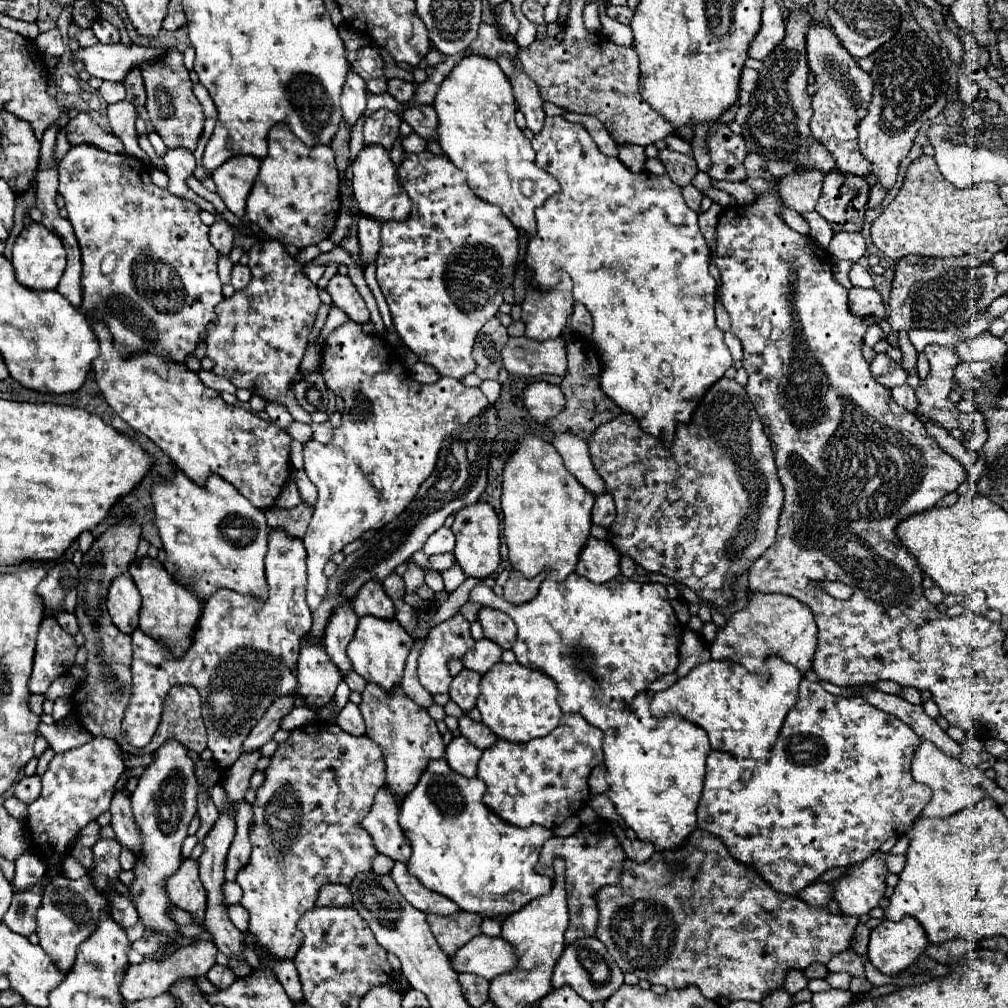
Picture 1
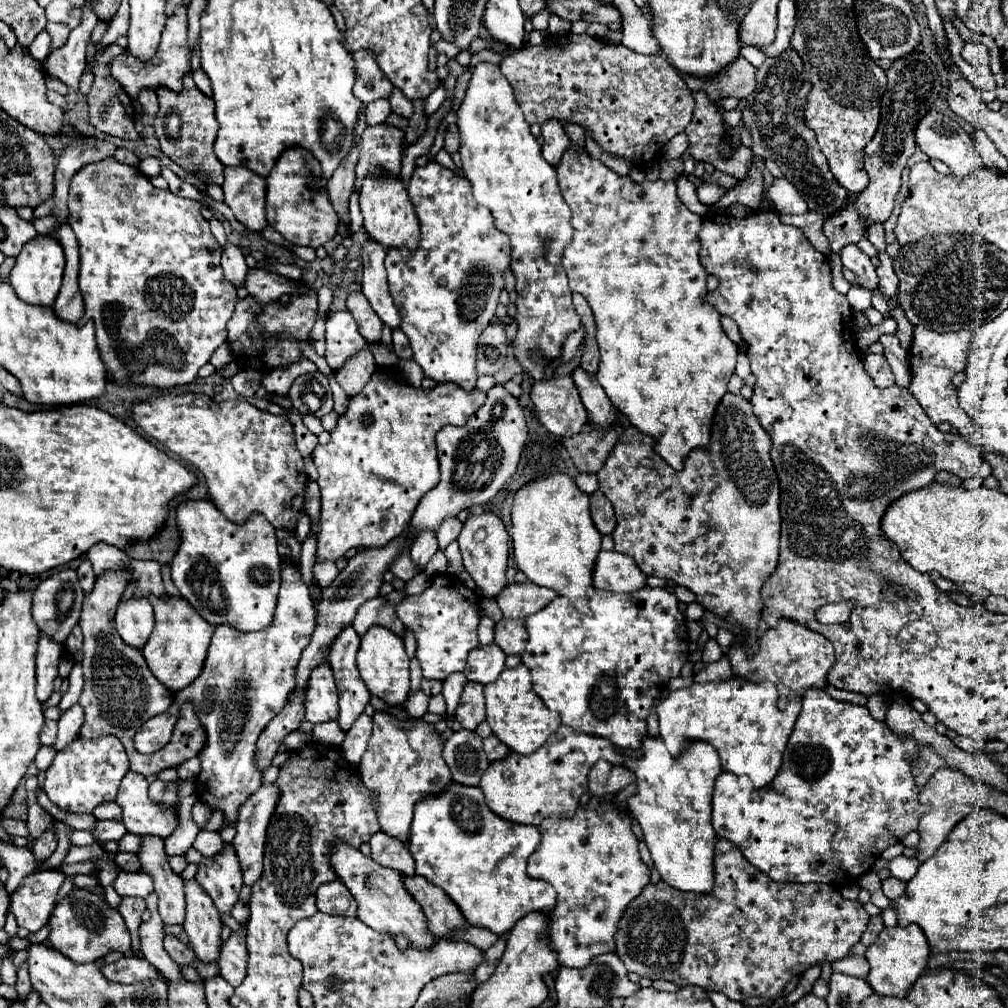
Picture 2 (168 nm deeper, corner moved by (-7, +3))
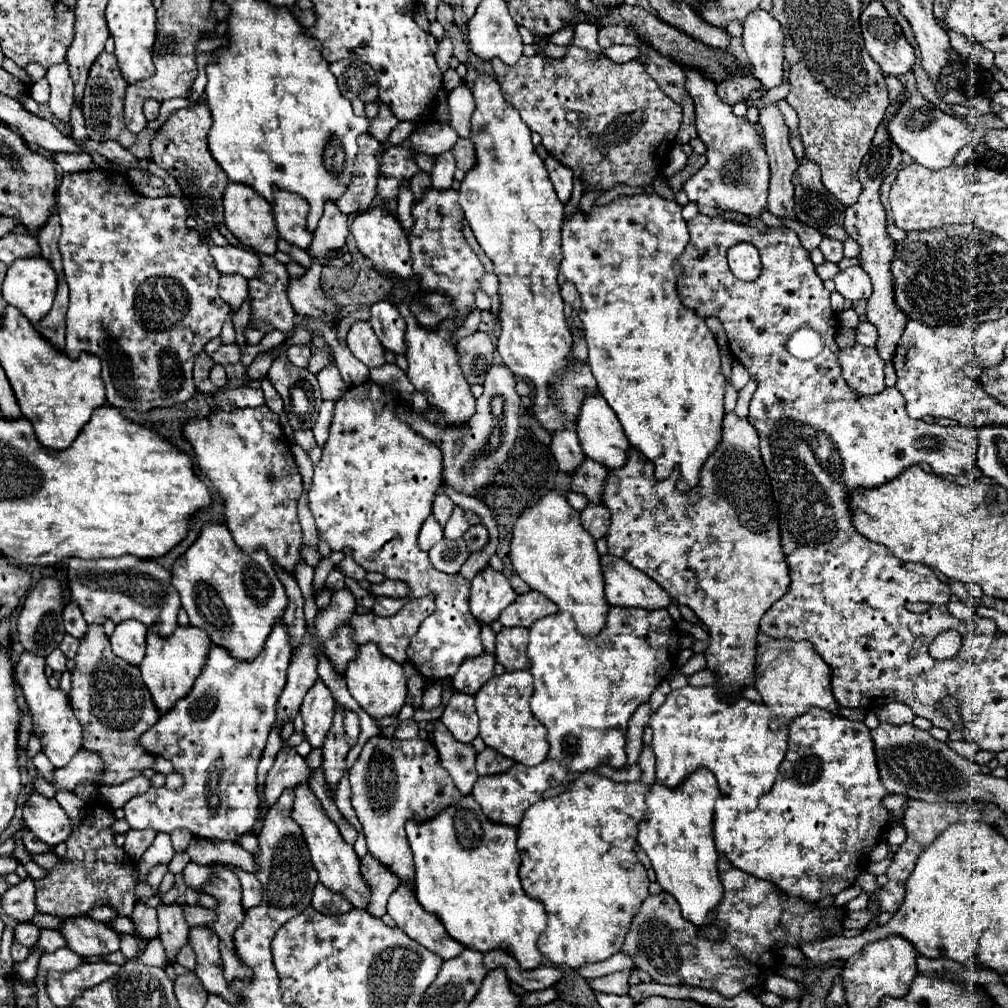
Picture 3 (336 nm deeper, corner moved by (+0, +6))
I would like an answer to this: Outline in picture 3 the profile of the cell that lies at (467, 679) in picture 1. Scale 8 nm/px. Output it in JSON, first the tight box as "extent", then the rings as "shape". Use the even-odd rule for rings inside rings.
{"extent":[442,690,478,742],"shape":[[[454,690],[450,702],[442,712],[444,726],[460,742],[472,742],[478,734],[478,714],[474,708],[474,696]]]}

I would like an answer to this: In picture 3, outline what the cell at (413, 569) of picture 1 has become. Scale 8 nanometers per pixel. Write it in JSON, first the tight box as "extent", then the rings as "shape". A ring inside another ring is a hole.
{"extent":[418,516,444,552],"shape":[[[428,516],[426,522],[422,524],[420,528],[420,534],[418,534],[418,546],[428,552],[436,542],[440,542],[444,538],[442,534],[442,526],[434,520],[434,516]]]}

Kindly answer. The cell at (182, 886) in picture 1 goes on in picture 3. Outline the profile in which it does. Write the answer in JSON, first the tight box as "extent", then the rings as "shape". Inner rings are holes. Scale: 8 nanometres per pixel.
{"extent":[188,926,238,1004],"shape":[[[194,926],[188,932],[188,944],[196,954],[194,974],[202,980],[206,992],[218,994],[230,1004],[234,1004],[234,1000],[238,1000],[238,994],[228,988],[228,982],[222,976],[218,936],[208,926]]]}

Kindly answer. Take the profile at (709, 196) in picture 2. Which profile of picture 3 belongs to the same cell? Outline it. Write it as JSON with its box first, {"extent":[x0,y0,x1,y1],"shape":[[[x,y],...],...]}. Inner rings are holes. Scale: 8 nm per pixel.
{"extent":[682,72,770,216],"shape":[[[686,72],[688,84],[686,90],[694,98],[696,106],[696,128],[700,134],[700,140],[706,144],[706,164],[682,186],[684,192],[692,202],[698,204],[700,212],[706,216],[720,216],[722,210],[734,210],[744,216],[758,216],[766,208],[768,200],[768,180],[770,180],[770,168],[766,160],[766,152],[762,144],[758,142],[758,134],[754,130],[754,124],[746,122],[746,118],[738,118],[732,114],[732,108],[716,96],[716,84],[712,80],[706,80],[700,72]]]}

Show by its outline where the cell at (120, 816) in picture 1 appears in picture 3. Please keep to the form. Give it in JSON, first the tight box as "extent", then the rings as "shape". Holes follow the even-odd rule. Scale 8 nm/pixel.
{"extent":[156,902,188,962],"shape":[[[174,902],[174,904],[160,904],[156,910],[160,922],[160,940],[166,948],[168,960],[174,962],[176,952],[186,944],[186,936],[188,936],[184,908]]]}

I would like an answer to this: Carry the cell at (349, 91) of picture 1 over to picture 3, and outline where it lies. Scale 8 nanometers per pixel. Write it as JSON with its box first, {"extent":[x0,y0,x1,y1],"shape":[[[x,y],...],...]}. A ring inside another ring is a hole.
{"extent":[308,200,348,264],"shape":[[[328,200],[324,204],[324,214],[318,222],[318,228],[314,232],[314,240],[308,252],[324,264],[328,250],[342,248],[346,242],[346,236],[348,236],[348,216],[338,210],[336,202]]]}

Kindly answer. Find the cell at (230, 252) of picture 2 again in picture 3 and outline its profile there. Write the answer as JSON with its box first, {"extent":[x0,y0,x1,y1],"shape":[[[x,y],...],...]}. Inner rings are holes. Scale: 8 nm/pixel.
{"extent":[220,274,248,310],"shape":[[[222,274],[220,296],[230,304],[230,308],[238,310],[242,306],[242,300],[246,300],[248,296],[248,280],[238,274]]]}

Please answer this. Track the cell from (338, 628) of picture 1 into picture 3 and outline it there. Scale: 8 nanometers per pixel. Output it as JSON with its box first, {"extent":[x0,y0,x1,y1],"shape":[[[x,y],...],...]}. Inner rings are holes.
{"extent":[322,702,348,792],"shape":[[[336,702],[336,714],[334,714],[334,724],[324,740],[322,752],[324,752],[324,764],[322,770],[326,774],[326,782],[330,786],[330,792],[334,792],[334,786],[338,784],[338,780],[346,774],[344,768],[344,758],[348,754],[348,744],[346,744],[346,736],[344,736],[344,714],[346,708],[342,704]]]}

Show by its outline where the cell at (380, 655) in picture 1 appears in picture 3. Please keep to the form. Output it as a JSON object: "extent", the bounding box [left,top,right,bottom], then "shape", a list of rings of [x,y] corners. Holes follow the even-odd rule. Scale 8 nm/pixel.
{"extent":[344,642,406,720],"shape":[[[374,642],[358,646],[358,654],[354,660],[350,660],[344,680],[346,680],[346,686],[352,694],[352,698],[376,720],[390,716],[390,714],[398,714],[400,708],[404,706],[404,698],[406,698],[404,670],[392,658],[384,656],[380,652],[378,644],[374,644]]]}

